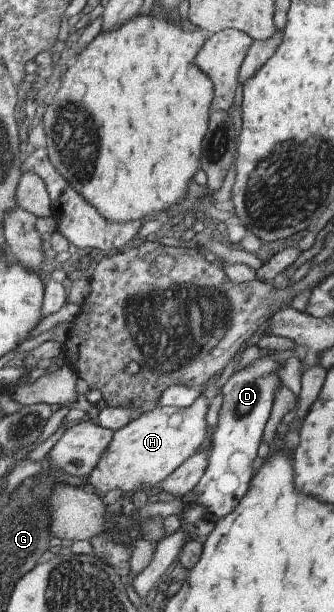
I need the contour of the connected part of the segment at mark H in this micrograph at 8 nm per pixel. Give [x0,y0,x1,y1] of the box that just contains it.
[89,395,209,494]

